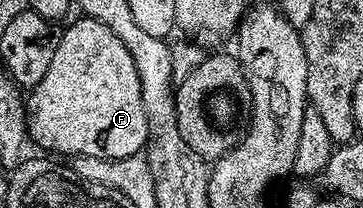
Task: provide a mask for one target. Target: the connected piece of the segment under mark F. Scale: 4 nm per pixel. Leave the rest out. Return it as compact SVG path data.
M78 18L75 24L67 23L65 25L66 33L58 36L58 45L56 46L56 54L52 54L52 63L48 65L48 74L44 74L44 78L40 78L40 82L29 93L28 111L26 113L26 130L31 141L34 140L43 148L43 153L58 154L54 152L63 152L67 158L75 156L91 156L92 158L128 158L129 156L137 156L145 149L148 140L148 118L144 114L144 98L140 94L140 76L136 74L136 66L132 62L132 54L128 54L128 46L124 46L124 42L120 42L120 38L116 38L116 34L112 34L112 30L108 30L108 26L104 26L100 22L89 18Z

